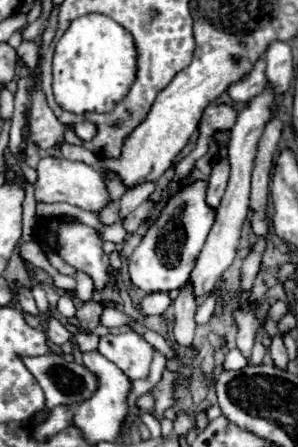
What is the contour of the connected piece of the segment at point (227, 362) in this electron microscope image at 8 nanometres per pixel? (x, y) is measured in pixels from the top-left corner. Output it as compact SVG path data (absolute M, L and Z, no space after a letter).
M236 347L236 349L230 349L226 353L226 359L224 359L224 369L234 369L234 371L240 371L248 365L248 359L244 357L244 353Z

